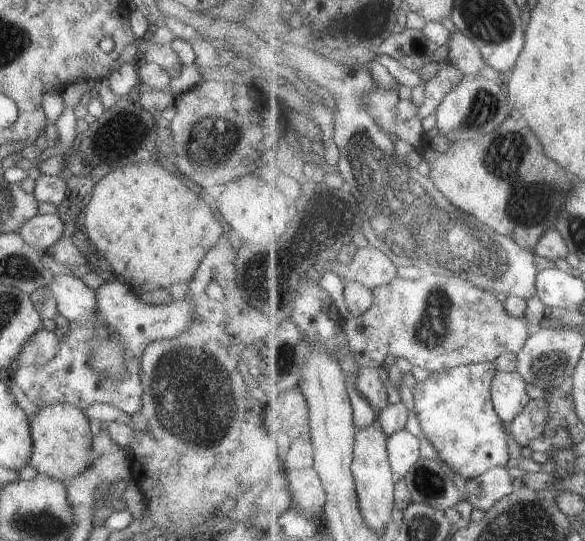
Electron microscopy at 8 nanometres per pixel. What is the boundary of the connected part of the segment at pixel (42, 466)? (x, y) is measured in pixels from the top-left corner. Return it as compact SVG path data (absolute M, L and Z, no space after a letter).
M62 403L51 407L40 407L37 415L29 417L33 453L29 465L39 474L67 483L81 475L92 464L92 439L94 429L82 409Z

